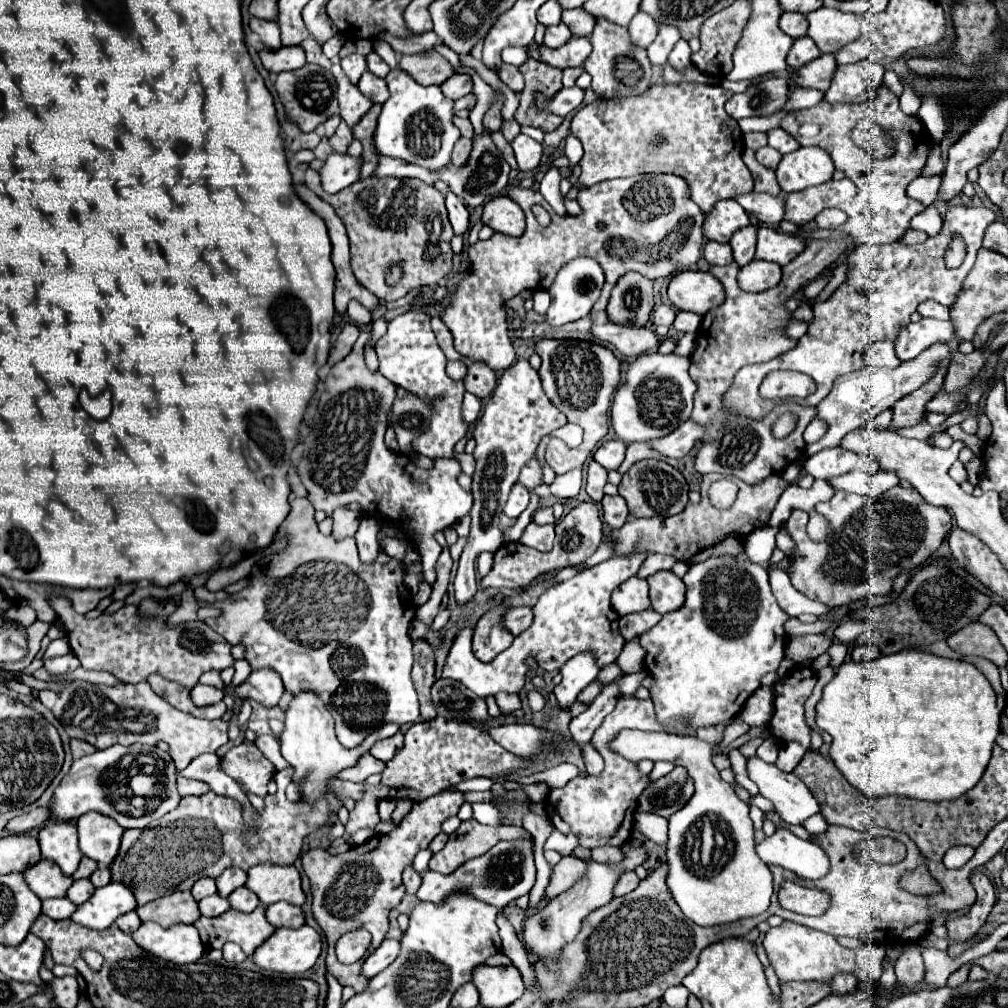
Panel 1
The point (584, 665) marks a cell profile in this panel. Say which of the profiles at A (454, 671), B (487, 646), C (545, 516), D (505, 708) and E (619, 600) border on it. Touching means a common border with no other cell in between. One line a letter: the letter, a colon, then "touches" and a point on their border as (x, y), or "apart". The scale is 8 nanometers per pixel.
A: touches (578, 654)
B: apart
C: apart
D: apart
E: apart

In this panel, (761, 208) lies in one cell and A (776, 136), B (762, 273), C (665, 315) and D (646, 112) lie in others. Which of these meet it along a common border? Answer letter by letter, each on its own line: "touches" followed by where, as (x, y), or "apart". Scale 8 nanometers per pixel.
A: apart
B: apart
C: apart
D: touches (742, 194)

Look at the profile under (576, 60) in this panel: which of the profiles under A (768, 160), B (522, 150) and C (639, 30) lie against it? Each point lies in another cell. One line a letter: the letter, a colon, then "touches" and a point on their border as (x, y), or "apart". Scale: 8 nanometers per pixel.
A: apart
B: apart
C: apart

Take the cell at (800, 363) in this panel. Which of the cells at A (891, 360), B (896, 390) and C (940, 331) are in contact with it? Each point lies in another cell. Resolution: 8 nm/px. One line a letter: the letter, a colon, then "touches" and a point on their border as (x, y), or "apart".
A: touches (869, 345)
B: touches (834, 382)
C: touches (900, 330)

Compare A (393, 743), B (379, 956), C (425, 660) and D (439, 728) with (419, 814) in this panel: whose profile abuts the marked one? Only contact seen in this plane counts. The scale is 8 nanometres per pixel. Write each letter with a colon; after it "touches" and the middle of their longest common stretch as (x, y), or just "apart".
A: apart
B: touches (363, 973)
C: apart
D: touches (427, 797)

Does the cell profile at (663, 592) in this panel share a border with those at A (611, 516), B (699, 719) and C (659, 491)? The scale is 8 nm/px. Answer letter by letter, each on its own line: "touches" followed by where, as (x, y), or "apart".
A: apart
B: touches (684, 599)
C: apart

